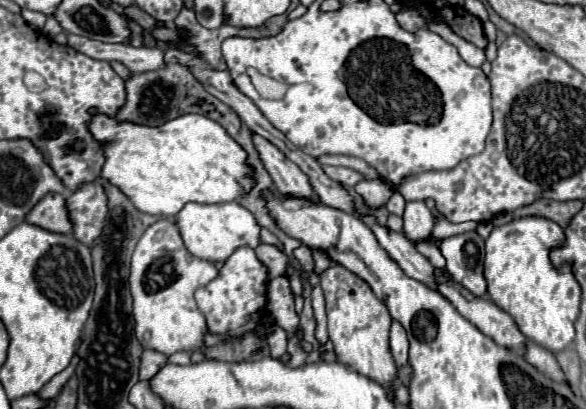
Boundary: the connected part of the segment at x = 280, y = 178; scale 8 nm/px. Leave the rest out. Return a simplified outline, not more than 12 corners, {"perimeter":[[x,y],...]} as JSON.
{"perimeter":[[253,136],[279,194],[321,202],[309,176],[269,140]]}

